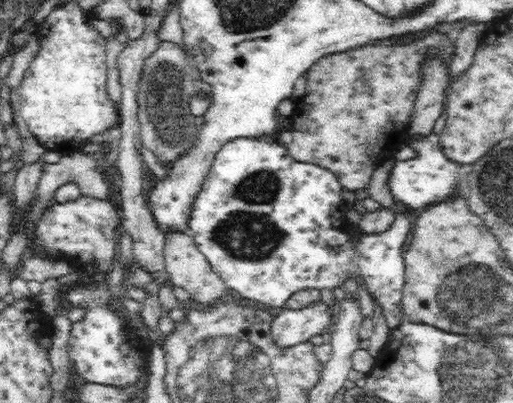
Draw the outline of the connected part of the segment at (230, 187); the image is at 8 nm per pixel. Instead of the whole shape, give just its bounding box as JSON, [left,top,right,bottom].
[186,138,410,328]

